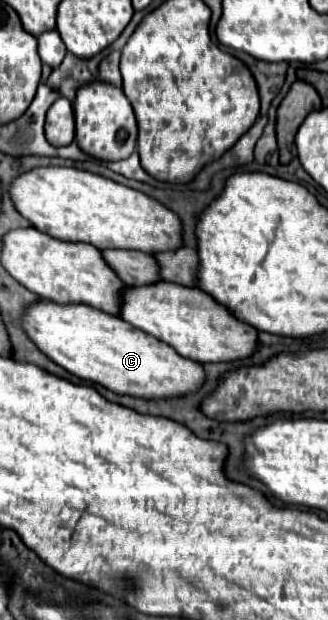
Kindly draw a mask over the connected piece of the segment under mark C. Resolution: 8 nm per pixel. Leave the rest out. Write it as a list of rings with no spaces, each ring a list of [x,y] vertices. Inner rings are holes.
[[[49,300],[35,302],[23,318],[27,336],[37,348],[67,372],[105,386],[115,394],[143,400],[179,398],[197,392],[207,374],[201,364],[179,356],[161,340],[145,336],[145,332],[125,324],[117,316],[109,316],[85,304],[55,304]]]

